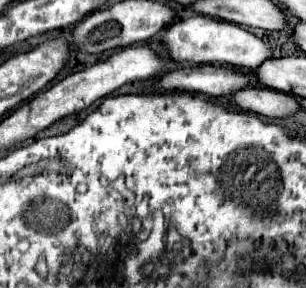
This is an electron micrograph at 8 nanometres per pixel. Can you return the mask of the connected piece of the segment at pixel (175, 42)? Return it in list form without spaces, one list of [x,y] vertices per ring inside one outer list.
[[[194,16],[180,20],[164,30],[164,44],[170,50],[170,58],[176,62],[194,62],[194,64],[230,64],[236,68],[258,68],[262,60],[274,58],[270,44],[260,40],[256,34],[244,30],[238,24],[222,22],[208,16]]]

